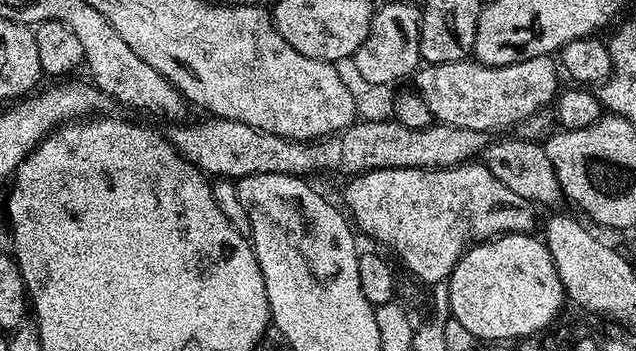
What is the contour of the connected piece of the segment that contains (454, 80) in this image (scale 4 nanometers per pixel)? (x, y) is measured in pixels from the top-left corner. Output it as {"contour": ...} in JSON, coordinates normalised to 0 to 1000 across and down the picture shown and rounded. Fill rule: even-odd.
{"contour":[[[866,160],[800,185],[756,185],[747,168],[731,168],[693,185],[668,182],[653,211],[651,254],[690,353],[739,362],[739,373],[769,382],[774,368],[803,370],[799,368],[803,356],[816,359],[836,325],[866,302],[882,239],[879,217],[876,177]]]}

